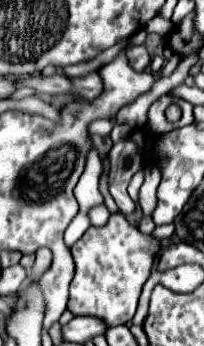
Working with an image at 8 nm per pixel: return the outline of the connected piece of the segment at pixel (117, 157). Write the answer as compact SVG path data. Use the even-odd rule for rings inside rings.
M122 138L120 142L116 142L110 150L110 194L116 200L118 212L122 216L130 216L136 210L136 204L130 200L126 186L130 182L130 178L142 170L142 160L140 156L136 156L136 144L130 142L128 138Z

